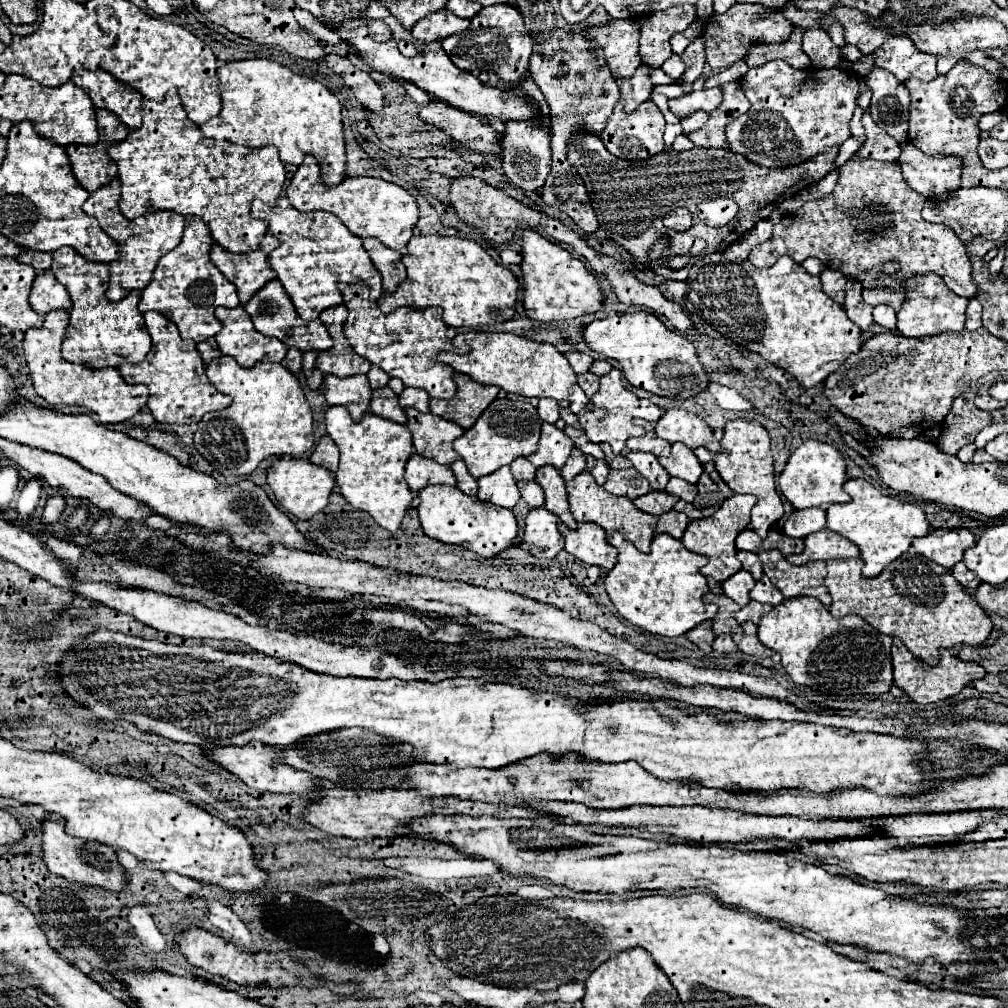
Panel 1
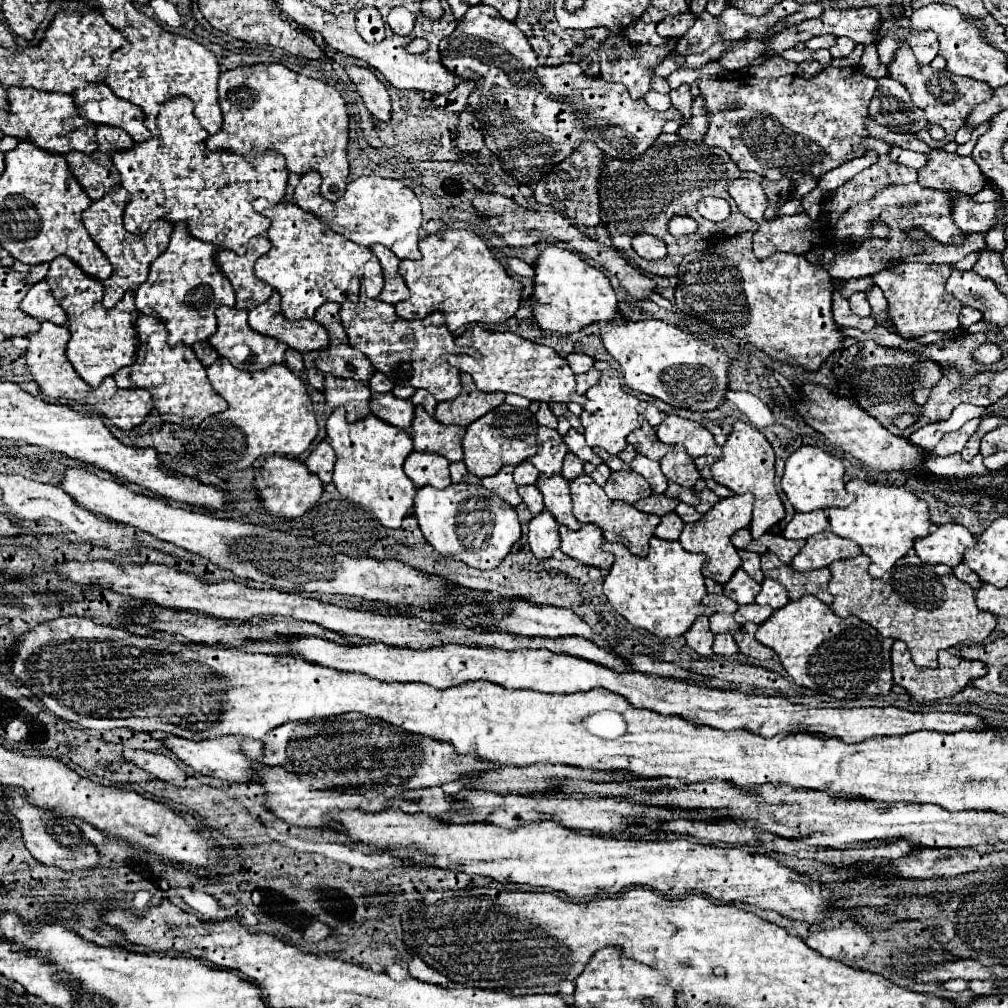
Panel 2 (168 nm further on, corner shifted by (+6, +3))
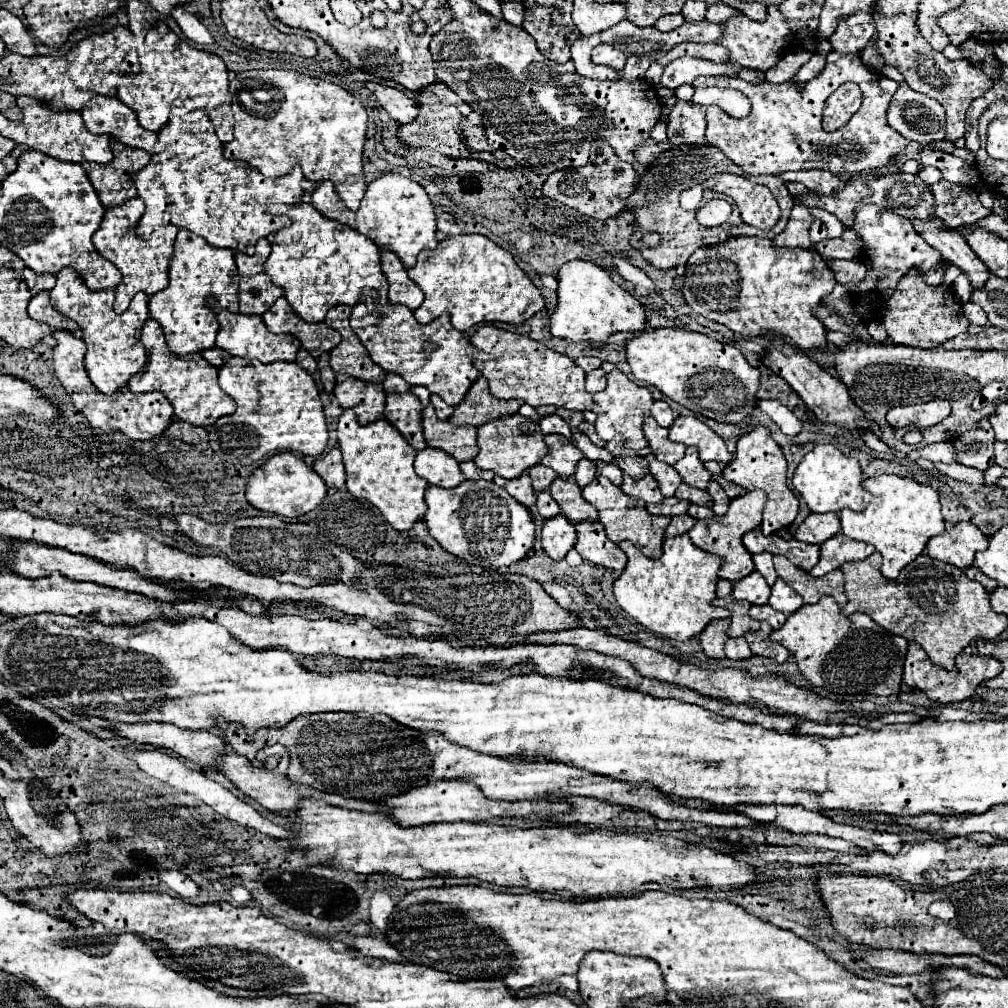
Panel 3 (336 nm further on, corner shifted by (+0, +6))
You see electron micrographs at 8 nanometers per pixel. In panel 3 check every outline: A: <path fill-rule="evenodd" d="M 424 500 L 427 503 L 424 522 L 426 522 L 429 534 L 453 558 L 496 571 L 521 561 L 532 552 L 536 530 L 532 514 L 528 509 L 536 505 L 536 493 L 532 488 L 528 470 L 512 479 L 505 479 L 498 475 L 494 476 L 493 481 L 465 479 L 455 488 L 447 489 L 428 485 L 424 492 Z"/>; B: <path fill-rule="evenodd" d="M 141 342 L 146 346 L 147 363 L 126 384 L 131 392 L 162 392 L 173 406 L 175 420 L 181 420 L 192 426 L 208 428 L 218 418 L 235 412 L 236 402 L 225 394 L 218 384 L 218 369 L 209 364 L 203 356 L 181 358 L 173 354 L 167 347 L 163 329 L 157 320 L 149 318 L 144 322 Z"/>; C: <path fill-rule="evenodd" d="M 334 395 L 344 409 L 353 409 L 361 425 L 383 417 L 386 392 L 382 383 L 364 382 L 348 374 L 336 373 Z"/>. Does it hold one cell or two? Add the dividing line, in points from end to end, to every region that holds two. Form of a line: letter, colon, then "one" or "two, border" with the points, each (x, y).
A: two, border (491, 481), (504, 488), (522, 505), (528, 508)
B: one
C: one

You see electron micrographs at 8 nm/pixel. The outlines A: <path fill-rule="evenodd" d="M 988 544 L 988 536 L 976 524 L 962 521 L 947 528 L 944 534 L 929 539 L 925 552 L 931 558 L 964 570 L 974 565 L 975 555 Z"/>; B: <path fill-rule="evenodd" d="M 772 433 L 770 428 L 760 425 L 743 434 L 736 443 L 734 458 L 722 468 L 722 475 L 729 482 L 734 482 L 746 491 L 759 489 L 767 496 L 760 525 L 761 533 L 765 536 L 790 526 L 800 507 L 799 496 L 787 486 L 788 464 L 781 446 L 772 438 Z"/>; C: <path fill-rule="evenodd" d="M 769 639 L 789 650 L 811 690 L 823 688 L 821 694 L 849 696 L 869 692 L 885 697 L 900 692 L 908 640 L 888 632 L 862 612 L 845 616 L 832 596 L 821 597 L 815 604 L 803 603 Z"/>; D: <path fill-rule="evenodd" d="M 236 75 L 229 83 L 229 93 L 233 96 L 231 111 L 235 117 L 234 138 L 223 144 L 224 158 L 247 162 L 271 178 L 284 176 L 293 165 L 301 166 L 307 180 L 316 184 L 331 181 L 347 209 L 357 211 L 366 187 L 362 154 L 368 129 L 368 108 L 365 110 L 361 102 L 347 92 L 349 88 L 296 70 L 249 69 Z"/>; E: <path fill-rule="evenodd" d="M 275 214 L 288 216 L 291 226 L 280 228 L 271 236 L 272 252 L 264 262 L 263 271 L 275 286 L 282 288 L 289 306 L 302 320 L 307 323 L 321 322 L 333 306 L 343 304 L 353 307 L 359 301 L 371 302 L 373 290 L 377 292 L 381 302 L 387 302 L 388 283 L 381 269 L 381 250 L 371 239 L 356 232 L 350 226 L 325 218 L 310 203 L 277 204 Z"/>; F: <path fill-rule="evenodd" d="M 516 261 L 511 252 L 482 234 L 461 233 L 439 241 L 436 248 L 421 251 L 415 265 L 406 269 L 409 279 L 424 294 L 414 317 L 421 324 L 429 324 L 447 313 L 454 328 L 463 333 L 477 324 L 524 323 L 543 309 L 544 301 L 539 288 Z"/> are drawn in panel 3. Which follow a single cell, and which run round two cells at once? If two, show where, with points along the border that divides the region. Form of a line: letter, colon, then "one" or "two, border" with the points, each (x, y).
A: one
B: one
C: one
D: one
E: one
F: one

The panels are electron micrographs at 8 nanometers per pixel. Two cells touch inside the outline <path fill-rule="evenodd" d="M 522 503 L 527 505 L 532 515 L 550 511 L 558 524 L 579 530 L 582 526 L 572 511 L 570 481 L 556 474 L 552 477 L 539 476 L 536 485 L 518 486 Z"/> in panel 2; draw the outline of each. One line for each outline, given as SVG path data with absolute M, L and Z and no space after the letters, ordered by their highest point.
M556 474L552 477L539 476L536 486L543 494L544 504L550 511L558 524L579 530L582 526L572 511L572 500L570 497L570 481Z
M536 485L518 486L518 493L533 516L546 510L543 494Z

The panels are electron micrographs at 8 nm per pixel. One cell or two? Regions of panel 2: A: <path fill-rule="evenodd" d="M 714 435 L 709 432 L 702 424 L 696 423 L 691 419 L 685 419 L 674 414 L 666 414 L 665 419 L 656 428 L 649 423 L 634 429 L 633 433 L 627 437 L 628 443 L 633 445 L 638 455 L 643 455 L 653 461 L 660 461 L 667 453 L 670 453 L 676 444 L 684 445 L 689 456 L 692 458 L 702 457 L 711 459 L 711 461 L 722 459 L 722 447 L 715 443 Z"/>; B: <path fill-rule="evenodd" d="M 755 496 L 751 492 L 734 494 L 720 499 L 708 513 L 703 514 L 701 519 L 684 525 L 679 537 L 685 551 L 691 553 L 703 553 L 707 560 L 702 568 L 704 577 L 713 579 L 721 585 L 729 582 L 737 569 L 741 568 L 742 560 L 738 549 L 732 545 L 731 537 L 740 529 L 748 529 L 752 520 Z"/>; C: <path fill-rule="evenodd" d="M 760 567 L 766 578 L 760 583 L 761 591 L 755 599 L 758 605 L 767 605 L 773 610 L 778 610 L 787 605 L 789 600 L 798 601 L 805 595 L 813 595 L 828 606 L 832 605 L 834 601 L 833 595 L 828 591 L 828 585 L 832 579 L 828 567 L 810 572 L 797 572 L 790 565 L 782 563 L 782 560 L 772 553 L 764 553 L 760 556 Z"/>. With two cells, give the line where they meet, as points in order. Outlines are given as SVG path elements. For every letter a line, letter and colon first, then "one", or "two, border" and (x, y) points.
A: two, border (656, 428), (656, 436), (661, 441), (673, 445)
B: one
C: two, border (766, 578), (770, 577), (776, 580), (786, 590), (790, 599)

